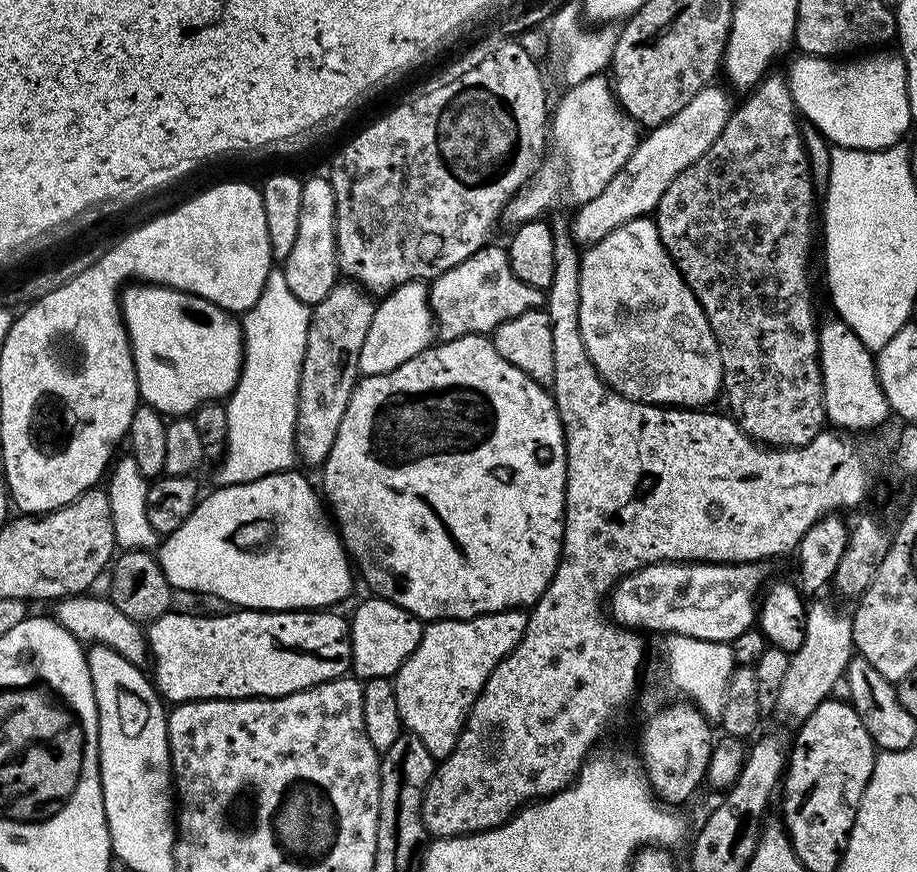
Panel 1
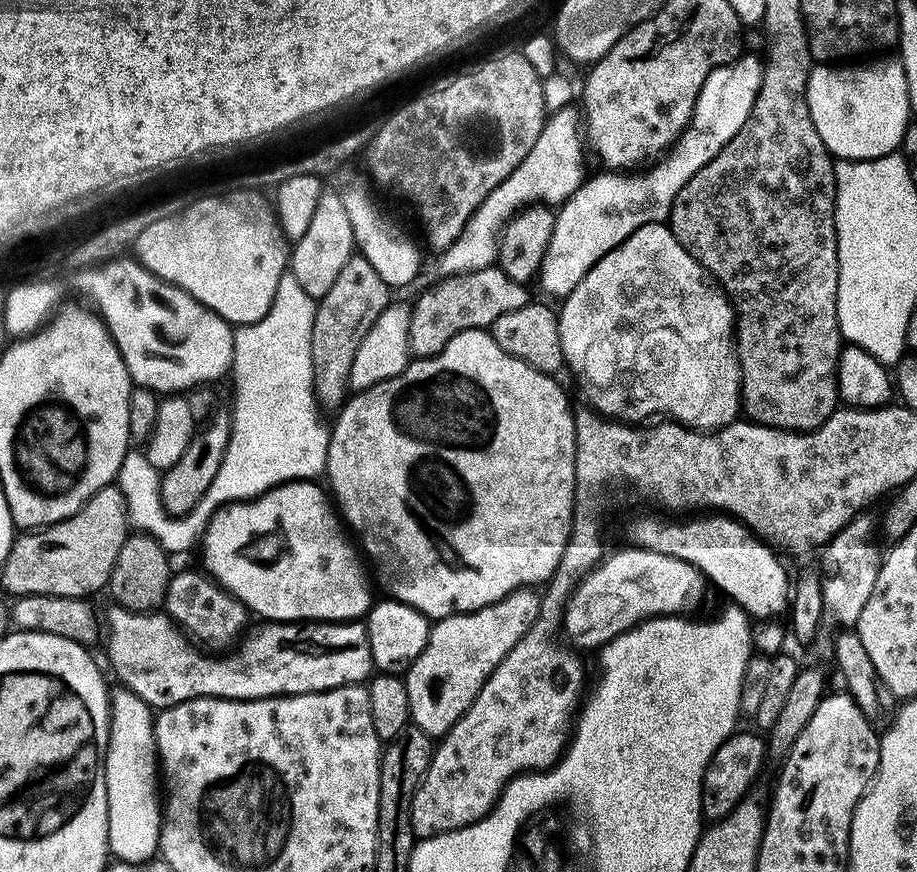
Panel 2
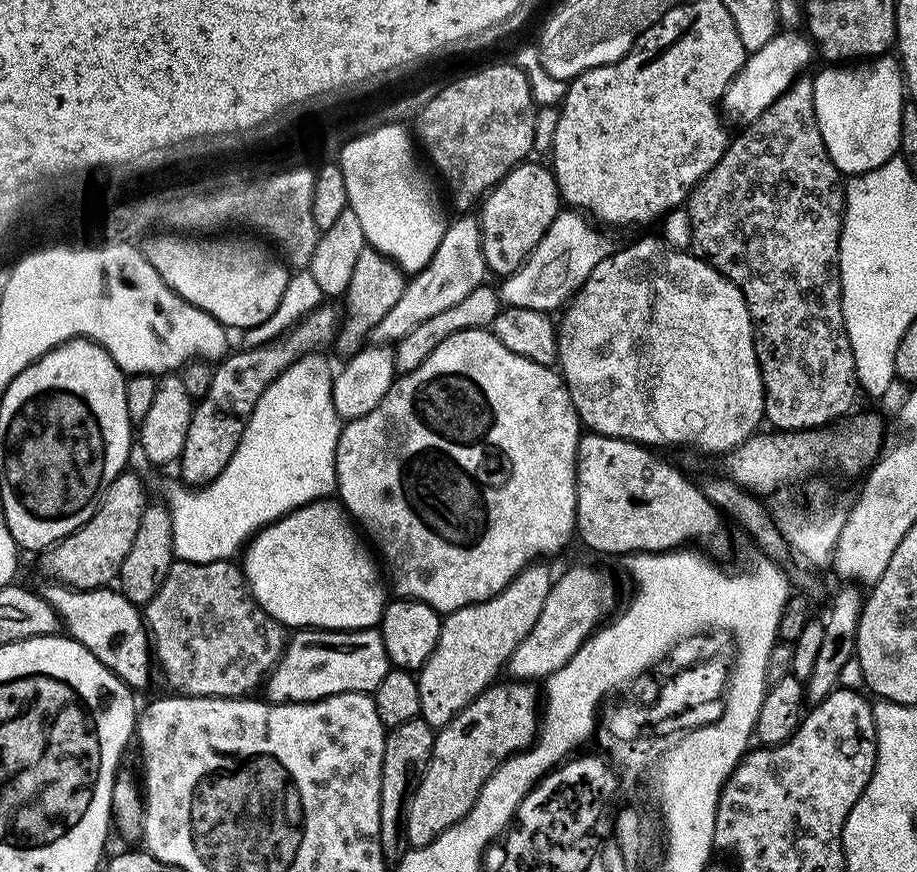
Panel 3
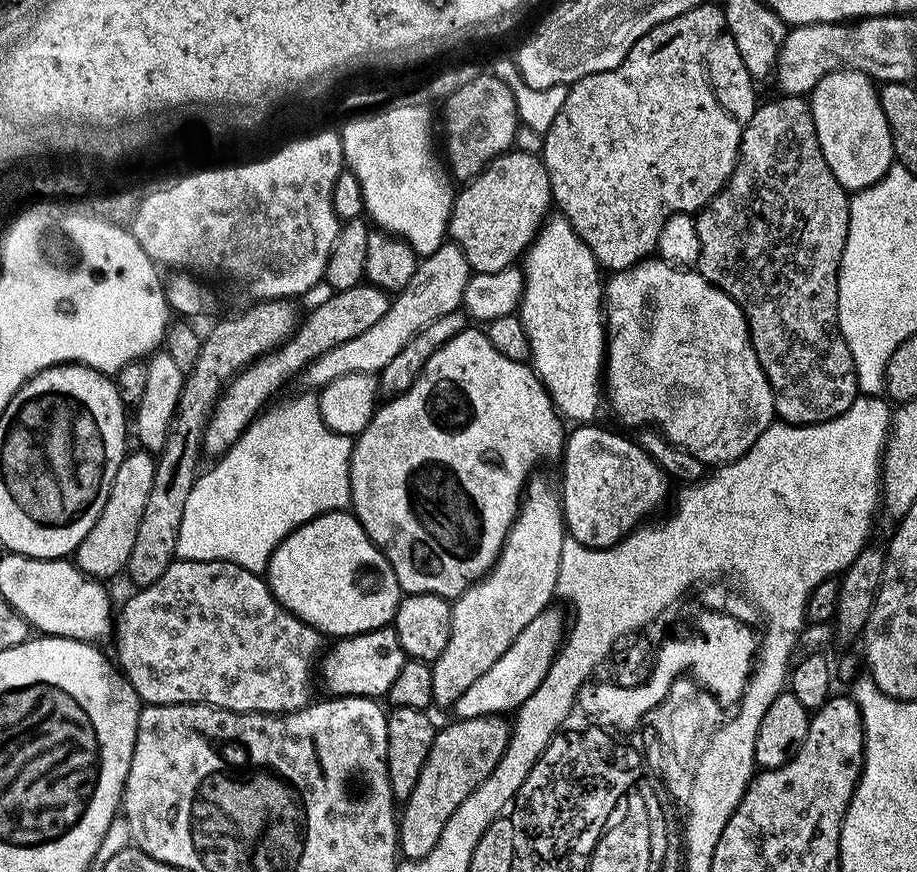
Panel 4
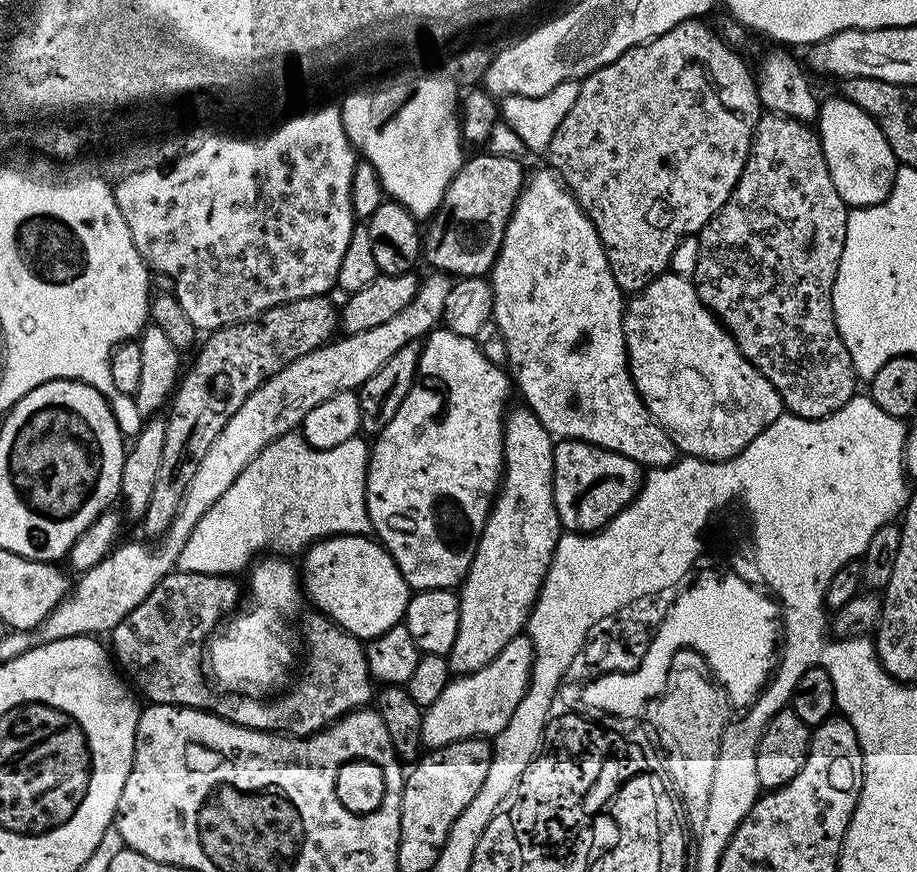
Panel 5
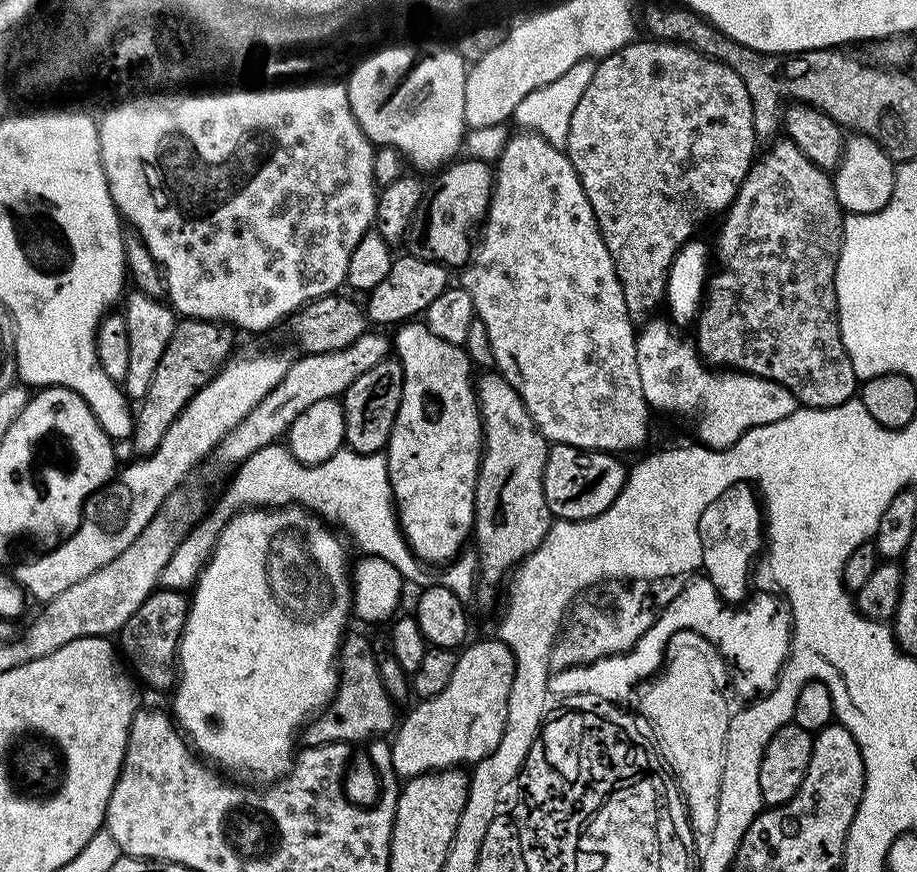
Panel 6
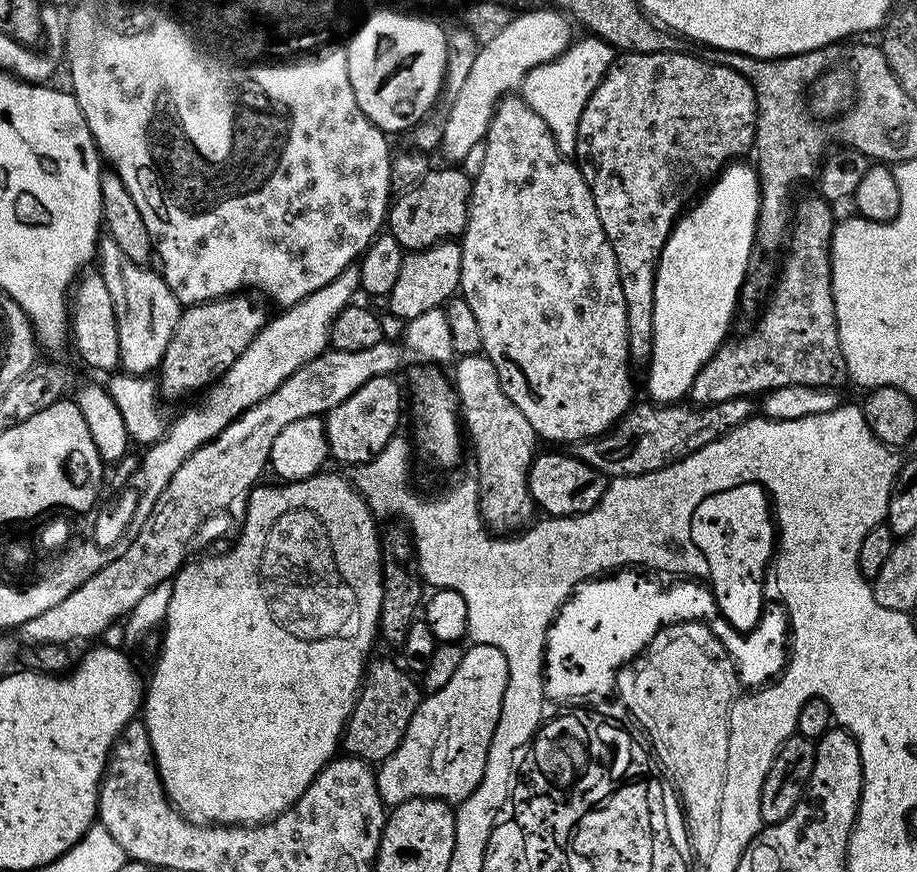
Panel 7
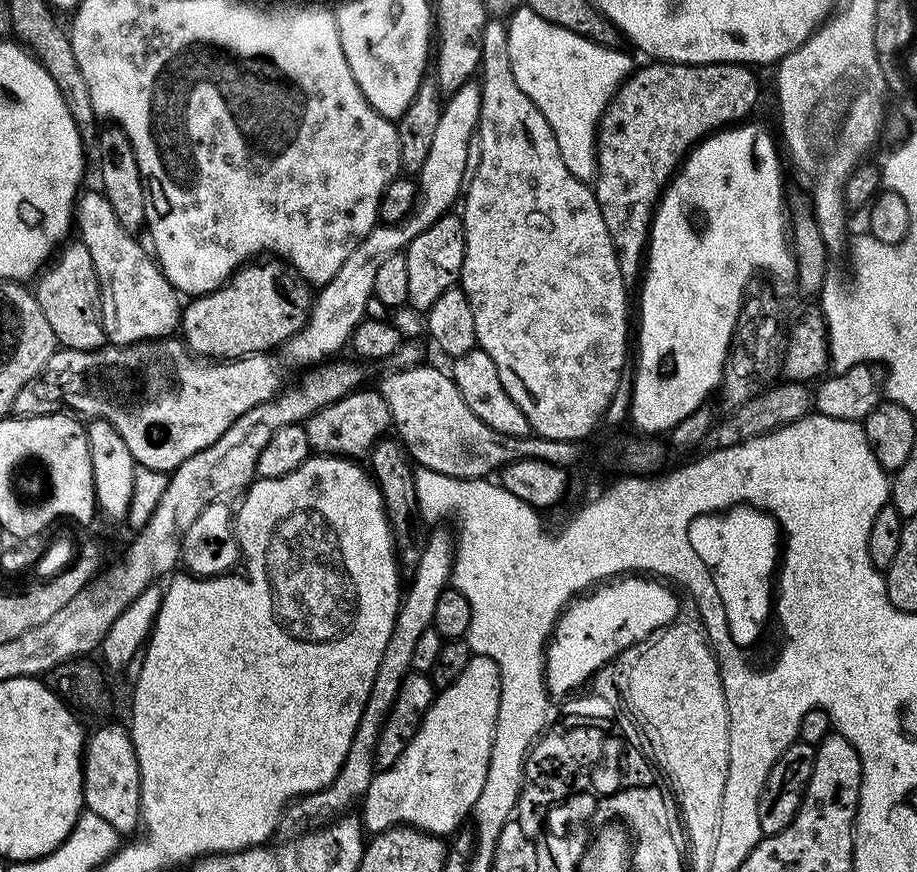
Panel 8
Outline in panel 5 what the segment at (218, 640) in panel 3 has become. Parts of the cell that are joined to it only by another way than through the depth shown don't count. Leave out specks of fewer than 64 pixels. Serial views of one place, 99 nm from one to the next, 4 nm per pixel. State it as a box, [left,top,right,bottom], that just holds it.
[110,570,374,736]

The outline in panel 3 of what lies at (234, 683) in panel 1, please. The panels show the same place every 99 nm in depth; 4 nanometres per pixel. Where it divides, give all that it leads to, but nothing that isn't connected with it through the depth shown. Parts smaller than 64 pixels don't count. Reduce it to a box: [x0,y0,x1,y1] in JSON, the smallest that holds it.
[42,582,389,704]

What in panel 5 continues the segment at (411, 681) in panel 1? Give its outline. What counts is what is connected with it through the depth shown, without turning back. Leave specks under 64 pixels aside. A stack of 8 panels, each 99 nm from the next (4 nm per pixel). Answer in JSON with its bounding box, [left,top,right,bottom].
[448,406,562,676]

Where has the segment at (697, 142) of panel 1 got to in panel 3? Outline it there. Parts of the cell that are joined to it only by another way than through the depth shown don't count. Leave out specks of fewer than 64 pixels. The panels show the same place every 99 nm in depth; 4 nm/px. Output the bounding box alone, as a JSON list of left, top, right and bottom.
[499,30,814,314]

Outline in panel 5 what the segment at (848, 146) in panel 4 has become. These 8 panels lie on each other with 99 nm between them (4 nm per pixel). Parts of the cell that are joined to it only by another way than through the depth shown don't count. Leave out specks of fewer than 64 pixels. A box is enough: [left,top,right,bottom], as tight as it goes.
[818,98,898,209]

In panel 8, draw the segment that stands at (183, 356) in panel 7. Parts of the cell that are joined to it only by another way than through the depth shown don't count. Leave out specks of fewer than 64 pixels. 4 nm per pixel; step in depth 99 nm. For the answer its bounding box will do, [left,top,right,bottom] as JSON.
[178,258,313,362]

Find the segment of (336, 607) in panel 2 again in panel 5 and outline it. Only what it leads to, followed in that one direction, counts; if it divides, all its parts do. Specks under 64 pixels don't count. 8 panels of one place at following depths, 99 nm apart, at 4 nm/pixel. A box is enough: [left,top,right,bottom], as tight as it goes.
[302,535,410,642]

